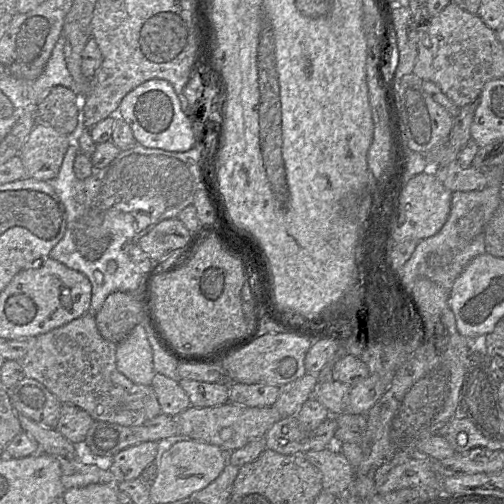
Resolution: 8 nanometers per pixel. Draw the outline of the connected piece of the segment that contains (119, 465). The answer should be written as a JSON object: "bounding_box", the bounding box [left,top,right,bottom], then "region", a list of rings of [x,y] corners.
{"bounding_box":[110,441,159,484],"region":[[[154,441],[121,450],[111,459],[110,471],[115,476],[116,484],[140,478],[142,471],[154,462],[159,453],[159,443]]]}

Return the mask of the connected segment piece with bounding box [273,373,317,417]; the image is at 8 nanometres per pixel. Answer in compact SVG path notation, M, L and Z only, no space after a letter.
M306 373L295 381L279 386L279 395L273 407L281 417L294 416L311 397L317 384L317 375Z

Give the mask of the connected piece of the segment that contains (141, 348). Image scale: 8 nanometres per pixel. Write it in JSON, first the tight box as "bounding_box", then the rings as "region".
{"bounding_box":[116,323,155,385],"region":[[[140,323],[117,345],[116,366],[132,382],[151,385],[155,375],[152,348]]]}

